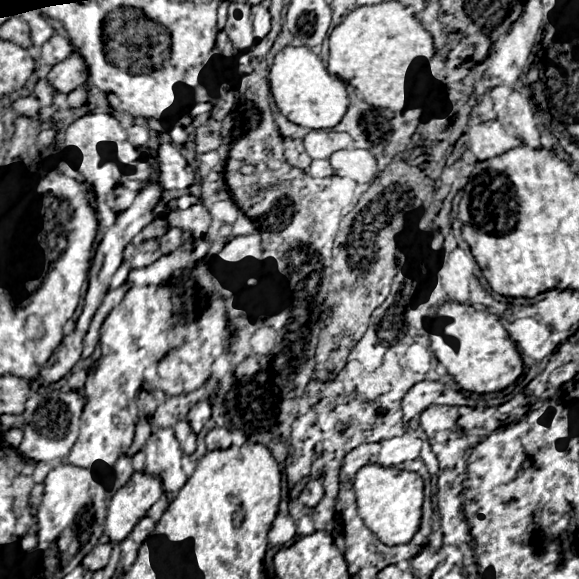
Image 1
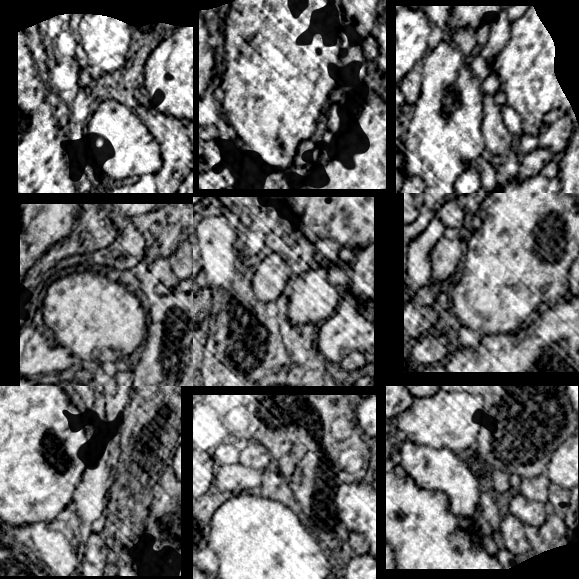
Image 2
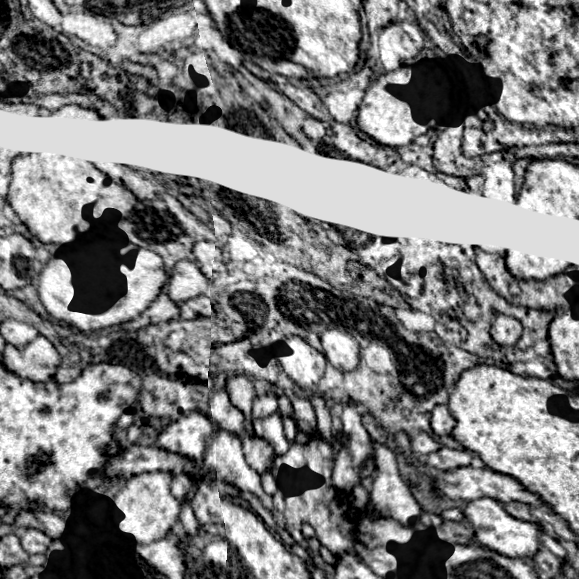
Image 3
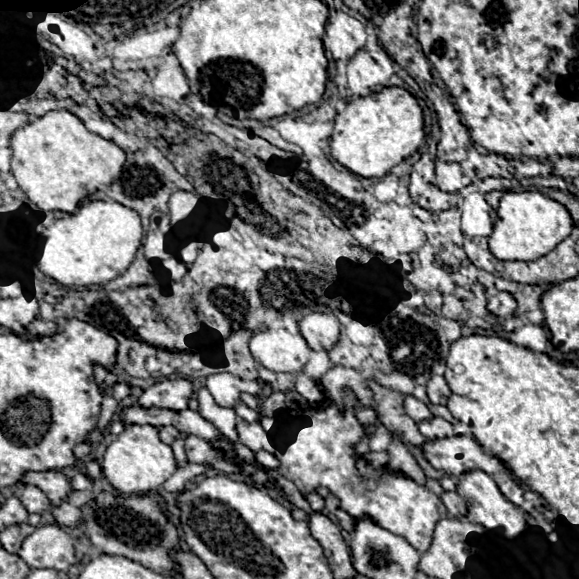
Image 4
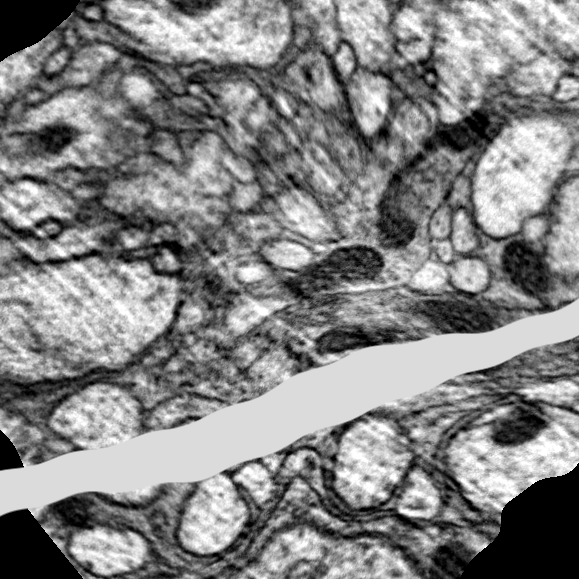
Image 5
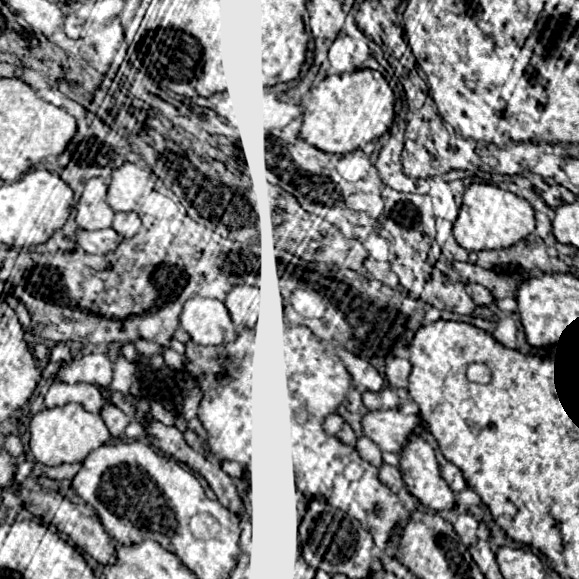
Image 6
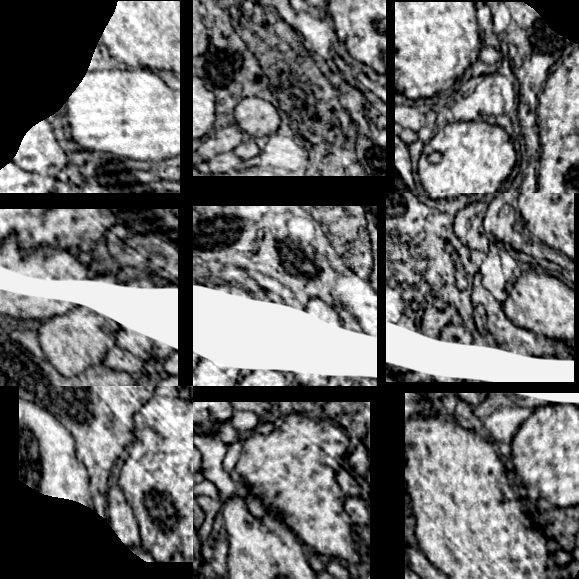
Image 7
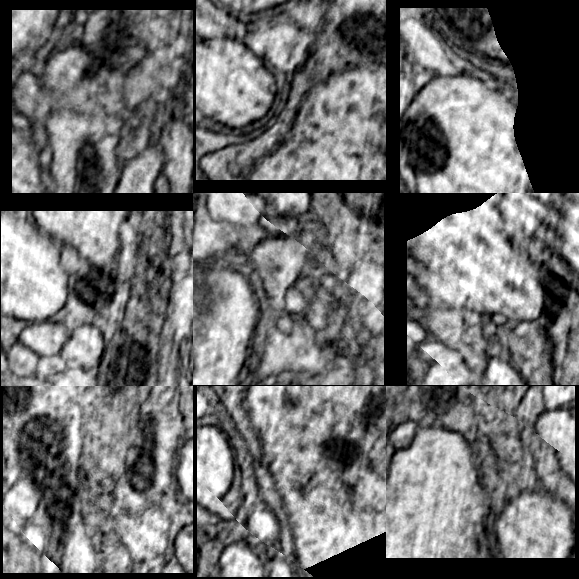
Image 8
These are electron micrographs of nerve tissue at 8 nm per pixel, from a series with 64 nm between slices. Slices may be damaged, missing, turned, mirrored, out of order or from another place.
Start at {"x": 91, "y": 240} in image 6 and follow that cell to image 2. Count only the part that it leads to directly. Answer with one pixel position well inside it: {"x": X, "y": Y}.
{"x": 256, "y": 455}

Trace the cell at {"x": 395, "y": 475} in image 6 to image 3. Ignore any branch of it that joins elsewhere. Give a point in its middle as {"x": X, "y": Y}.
{"x": 459, "y": 532}

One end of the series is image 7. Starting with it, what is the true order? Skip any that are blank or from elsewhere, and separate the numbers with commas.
7, 2, 5, 8, 3, 4, 1, 6

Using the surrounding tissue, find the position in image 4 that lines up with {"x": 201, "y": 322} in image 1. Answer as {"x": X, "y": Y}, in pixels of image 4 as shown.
{"x": 325, "y": 384}

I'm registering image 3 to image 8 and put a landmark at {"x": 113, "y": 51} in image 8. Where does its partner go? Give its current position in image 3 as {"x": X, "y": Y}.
{"x": 355, "y": 527}

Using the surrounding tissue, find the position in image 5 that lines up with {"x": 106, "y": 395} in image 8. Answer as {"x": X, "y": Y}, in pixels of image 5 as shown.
{"x": 407, "y": 304}

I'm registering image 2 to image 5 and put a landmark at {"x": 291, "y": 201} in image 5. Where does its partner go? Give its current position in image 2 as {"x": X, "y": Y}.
{"x": 322, "y": 292}

